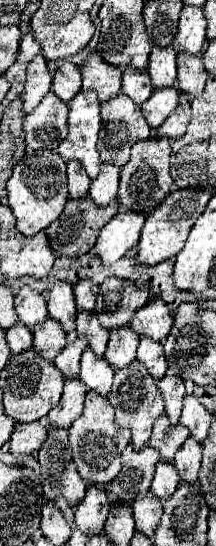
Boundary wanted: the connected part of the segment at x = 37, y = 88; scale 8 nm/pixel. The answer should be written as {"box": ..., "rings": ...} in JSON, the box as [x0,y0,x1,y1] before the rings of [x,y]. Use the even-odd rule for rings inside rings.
{"box":[22,54,52,114],"rings":[[[38,54],[30,64],[26,72],[26,84],[22,92],[22,102],[24,102],[24,112],[30,114],[38,106],[38,102],[50,92],[52,84],[52,74],[46,66],[46,60],[42,54]]]}

